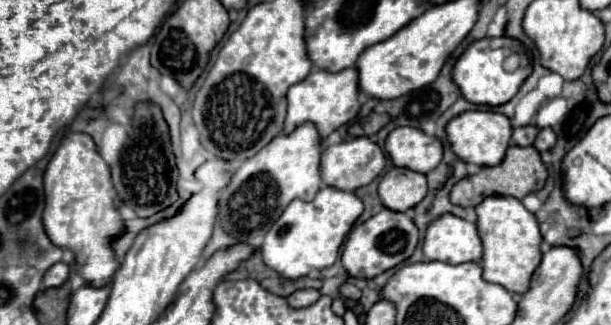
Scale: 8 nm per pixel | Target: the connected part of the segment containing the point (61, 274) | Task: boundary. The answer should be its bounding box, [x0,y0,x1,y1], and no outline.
[44,262,70,286]

